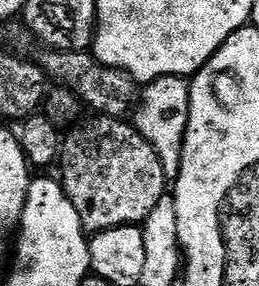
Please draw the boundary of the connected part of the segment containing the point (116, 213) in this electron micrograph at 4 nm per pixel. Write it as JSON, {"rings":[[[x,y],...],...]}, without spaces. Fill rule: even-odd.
{"rings":[[[86,118],[77,121],[63,135],[60,144],[58,169],[66,196],[74,204],[89,235],[113,230],[115,226],[143,224],[159,198],[166,194],[165,166],[135,125],[128,123],[127,126],[127,121],[119,118]]]}

